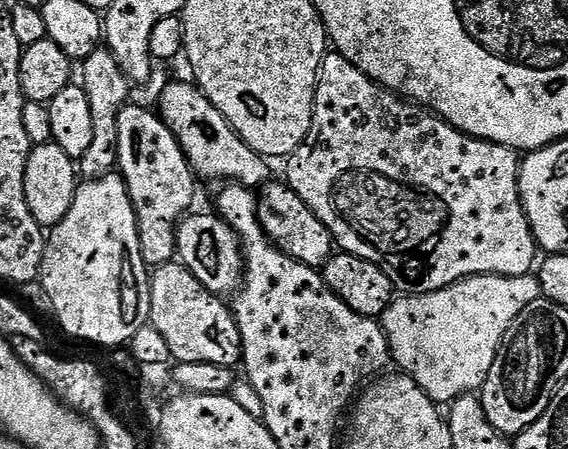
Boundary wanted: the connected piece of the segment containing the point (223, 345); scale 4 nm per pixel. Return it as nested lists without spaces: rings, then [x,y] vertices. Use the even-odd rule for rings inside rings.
[[[172,261],[154,268],[151,281],[150,326],[165,337],[171,359],[179,363],[208,363],[232,367],[240,362],[243,346],[239,340],[239,326],[235,323],[232,308],[227,307],[220,296],[215,295],[182,262]]]

